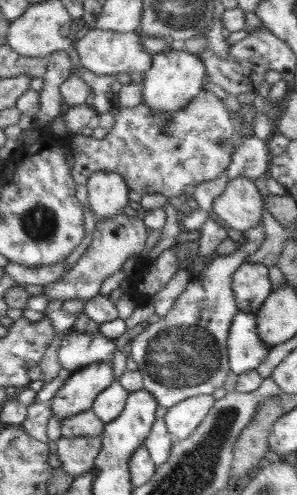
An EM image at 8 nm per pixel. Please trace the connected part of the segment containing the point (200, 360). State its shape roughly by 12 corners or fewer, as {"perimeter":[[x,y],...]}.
{"perimeter":[[264,224],[218,255],[127,347],[167,409],[226,382],[233,274]]}

